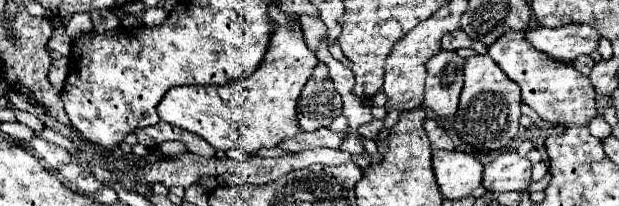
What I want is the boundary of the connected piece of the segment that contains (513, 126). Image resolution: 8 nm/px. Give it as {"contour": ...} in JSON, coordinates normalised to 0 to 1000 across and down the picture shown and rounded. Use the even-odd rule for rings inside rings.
{"contour":[[[790,262],[761,272],[751,301],[751,417],[745,447],[742,524],[732,563],[732,631],[742,680],[774,728],[816,718],[838,631],[842,563],[842,447],[838,417],[819,379],[819,359],[790,282]]]}

